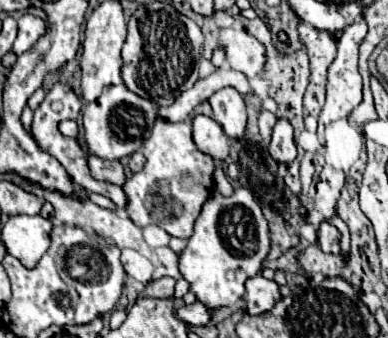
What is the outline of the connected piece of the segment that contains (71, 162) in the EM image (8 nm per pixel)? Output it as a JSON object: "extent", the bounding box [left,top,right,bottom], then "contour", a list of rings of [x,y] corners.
{"extent":[31,82,125,208],"contour":[[[55,82],[53,88],[47,92],[45,100],[39,104],[39,108],[35,110],[35,116],[33,116],[33,126],[31,126],[31,132],[33,132],[33,140],[37,142],[37,146],[51,154],[53,158],[57,158],[63,168],[67,170],[67,174],[79,184],[83,186],[87,192],[97,192],[97,194],[103,194],[107,198],[111,198],[119,208],[125,206],[125,194],[121,190],[121,186],[115,186],[115,184],[105,184],[105,182],[99,182],[95,178],[91,178],[91,172],[87,170],[87,152],[83,150],[83,146],[79,144],[77,138],[67,138],[61,134],[59,130],[59,122],[63,120],[77,120],[79,114],[81,114],[81,98],[73,92],[73,88],[69,84],[63,84],[63,82]]]}

